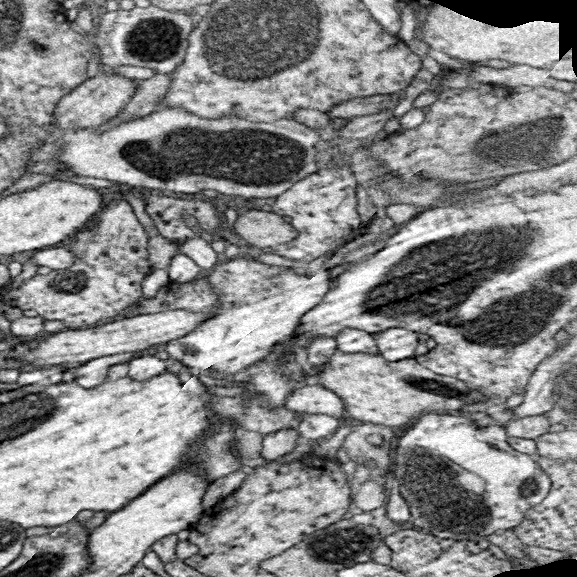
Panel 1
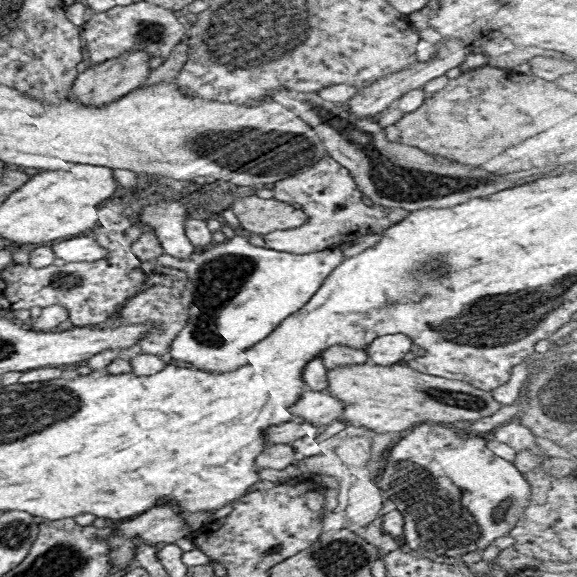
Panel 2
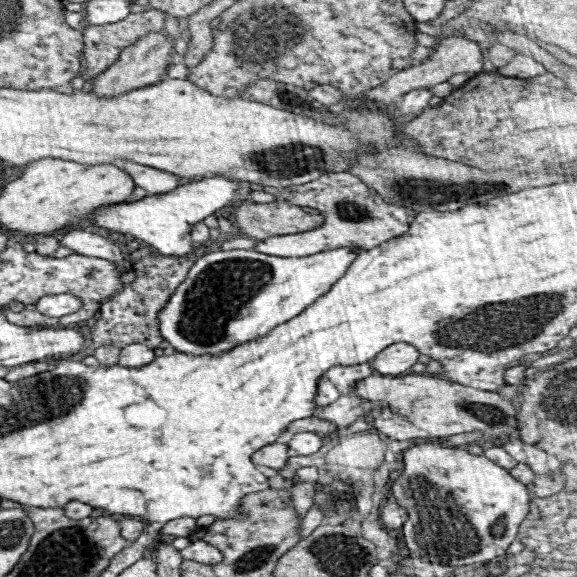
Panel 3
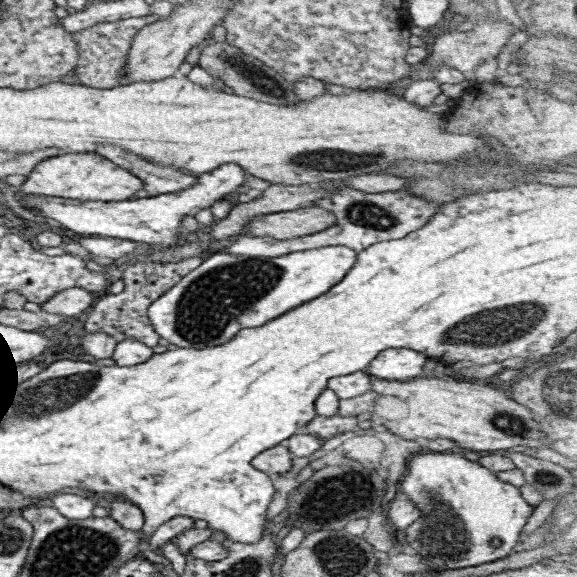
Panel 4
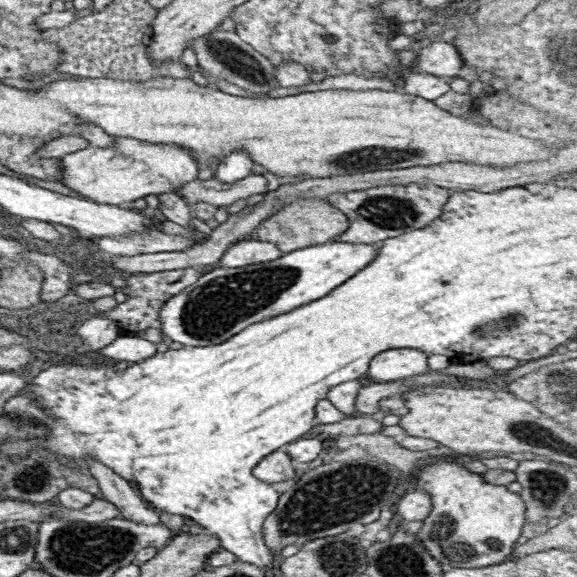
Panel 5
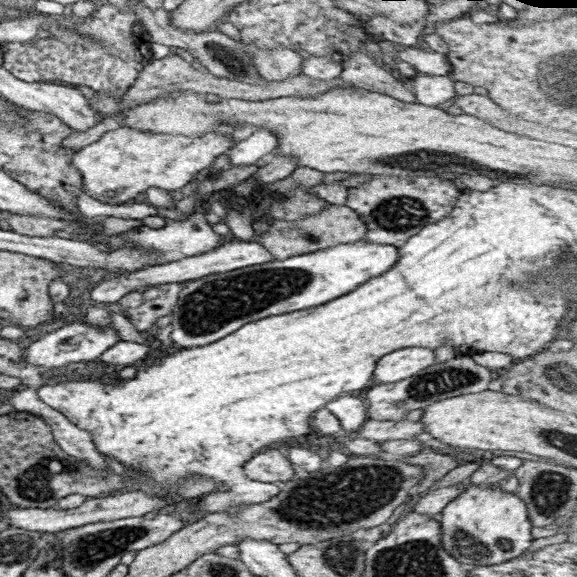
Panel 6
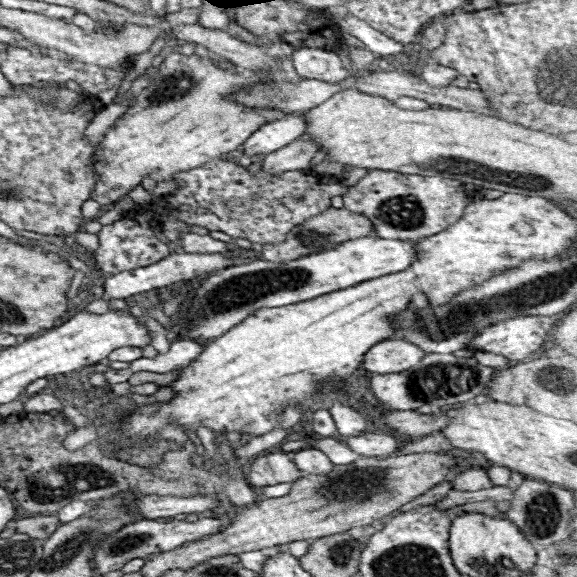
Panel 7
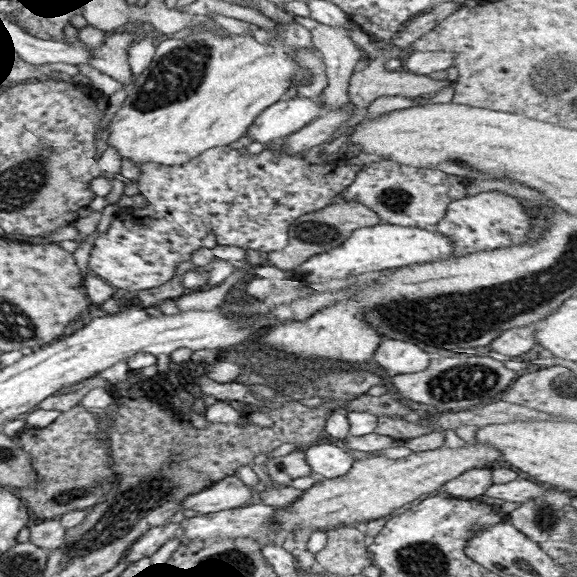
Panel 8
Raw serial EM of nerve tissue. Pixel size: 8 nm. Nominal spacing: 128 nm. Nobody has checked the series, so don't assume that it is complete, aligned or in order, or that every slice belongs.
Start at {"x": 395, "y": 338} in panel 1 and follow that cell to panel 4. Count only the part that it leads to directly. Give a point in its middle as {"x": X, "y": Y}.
{"x": 391, "y": 364}

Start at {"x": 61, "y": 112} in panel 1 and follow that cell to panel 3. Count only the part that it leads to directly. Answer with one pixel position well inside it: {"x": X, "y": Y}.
{"x": 143, "y": 63}

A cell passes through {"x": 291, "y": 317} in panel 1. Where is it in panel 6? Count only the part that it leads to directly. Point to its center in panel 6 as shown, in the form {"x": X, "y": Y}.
{"x": 207, "y": 309}

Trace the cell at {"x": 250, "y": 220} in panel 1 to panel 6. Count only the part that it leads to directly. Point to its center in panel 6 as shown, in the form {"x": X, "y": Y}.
{"x": 338, "y": 225}

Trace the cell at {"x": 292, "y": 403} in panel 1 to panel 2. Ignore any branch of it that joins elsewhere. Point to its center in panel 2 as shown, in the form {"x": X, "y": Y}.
{"x": 322, "y": 410}

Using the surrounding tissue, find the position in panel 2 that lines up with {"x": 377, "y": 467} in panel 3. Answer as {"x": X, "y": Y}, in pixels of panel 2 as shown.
{"x": 372, "y": 462}

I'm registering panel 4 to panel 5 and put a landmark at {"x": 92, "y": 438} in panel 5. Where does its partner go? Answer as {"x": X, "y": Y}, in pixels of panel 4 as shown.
{"x": 91, "y": 443}

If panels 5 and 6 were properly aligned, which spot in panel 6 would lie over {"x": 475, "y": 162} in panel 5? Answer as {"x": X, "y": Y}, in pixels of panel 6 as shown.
{"x": 475, "y": 163}

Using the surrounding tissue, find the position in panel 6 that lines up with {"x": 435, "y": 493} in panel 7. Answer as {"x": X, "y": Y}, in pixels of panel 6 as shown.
{"x": 439, "y": 489}

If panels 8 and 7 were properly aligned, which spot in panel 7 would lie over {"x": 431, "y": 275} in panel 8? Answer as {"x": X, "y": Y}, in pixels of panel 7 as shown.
{"x": 439, "y": 282}

